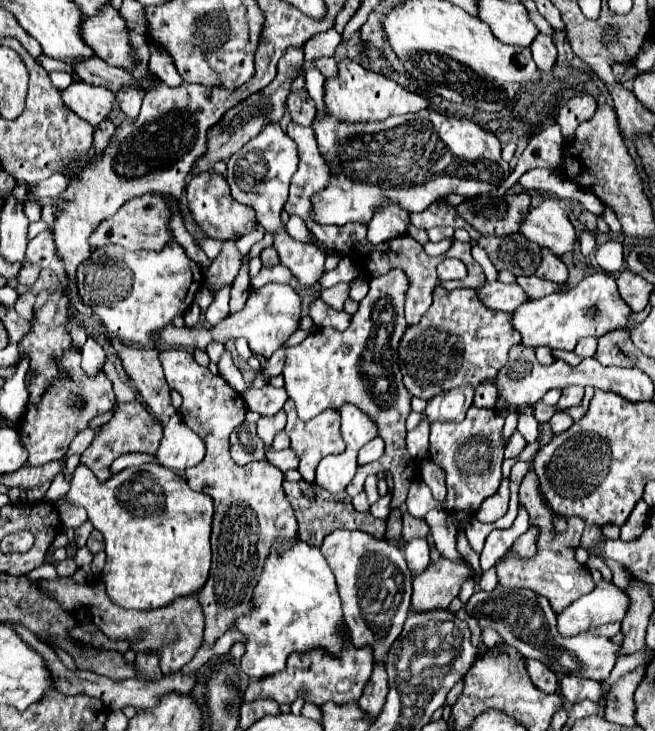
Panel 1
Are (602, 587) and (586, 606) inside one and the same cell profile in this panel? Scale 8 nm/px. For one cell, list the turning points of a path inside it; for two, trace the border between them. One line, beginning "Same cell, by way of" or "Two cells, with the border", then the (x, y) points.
Same cell, by way of (596, 597)

